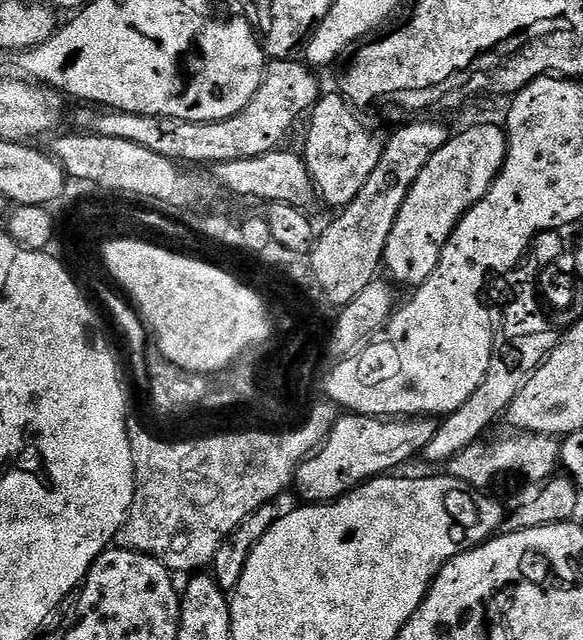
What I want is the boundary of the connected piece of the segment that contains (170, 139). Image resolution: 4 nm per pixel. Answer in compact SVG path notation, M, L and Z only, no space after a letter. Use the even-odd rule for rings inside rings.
M297 59L273 60L267 64L266 75L262 79L261 87L257 90L256 97L240 113L232 118L220 122L210 123L181 123L178 119L164 118L161 115L132 115L126 112L106 111L96 115L91 108L84 107L76 117L80 126L93 134L106 137L114 137L120 140L130 140L134 144L140 144L144 148L152 149L174 162L206 163L213 165L224 161L246 160L250 157L263 156L264 153L277 150L283 143L282 139L287 135L292 125L303 113L307 114L318 102L322 89L315 77L317 75L305 62Z

